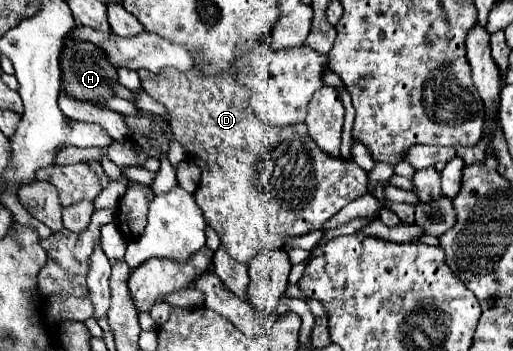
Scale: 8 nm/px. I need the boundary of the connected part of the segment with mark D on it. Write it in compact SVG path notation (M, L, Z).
M140 69L138 75L142 89L170 111L170 127L174 129L176 139L188 151L186 155L190 155L190 159L202 169L194 199L202 209L206 223L218 233L222 245L236 261L246 265L258 251L282 249L288 237L298 237L310 233L312 229L320 229L326 219L342 209L342 205L362 197L368 190L366 171L352 159L344 159L342 155L332 157L322 151L308 137L308 127L304 123L288 127L264 125L256 113L252 113L252 107L248 107L248 97L252 91L240 79L236 79L234 73L216 73L210 77L200 69L190 69L186 73L176 69L160 73Z

